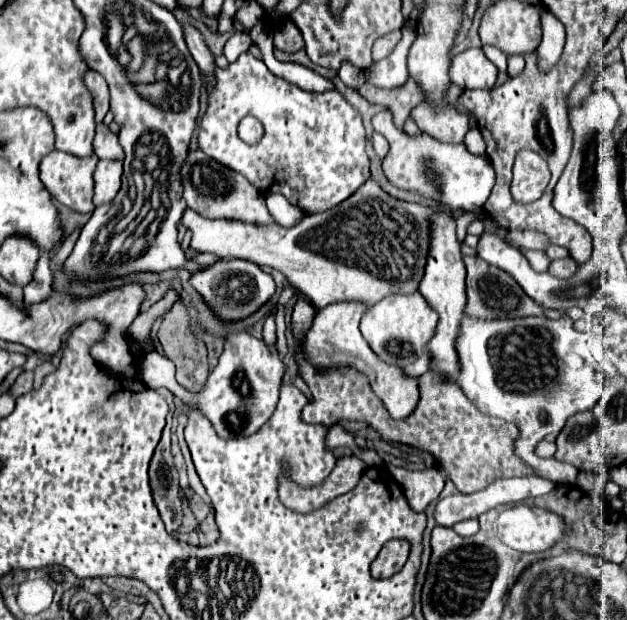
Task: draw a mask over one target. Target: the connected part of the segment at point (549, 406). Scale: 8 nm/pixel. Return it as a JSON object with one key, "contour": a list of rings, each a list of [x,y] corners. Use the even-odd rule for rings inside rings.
{"contour":[[[464,314],[460,324],[460,334],[456,340],[456,352],[460,362],[458,386],[464,394],[486,414],[496,418],[514,422],[520,430],[520,438],[516,442],[516,454],[536,470],[538,476],[548,478],[552,482],[562,484],[576,484],[578,470],[572,464],[558,462],[556,458],[540,458],[536,456],[536,444],[550,432],[560,432],[566,420],[578,412],[590,410],[602,394],[604,376],[590,352],[590,338],[588,334],[576,332],[572,328],[570,316],[560,316],[558,320],[548,320],[544,316],[536,318],[514,318],[514,320],[478,320]]]}

